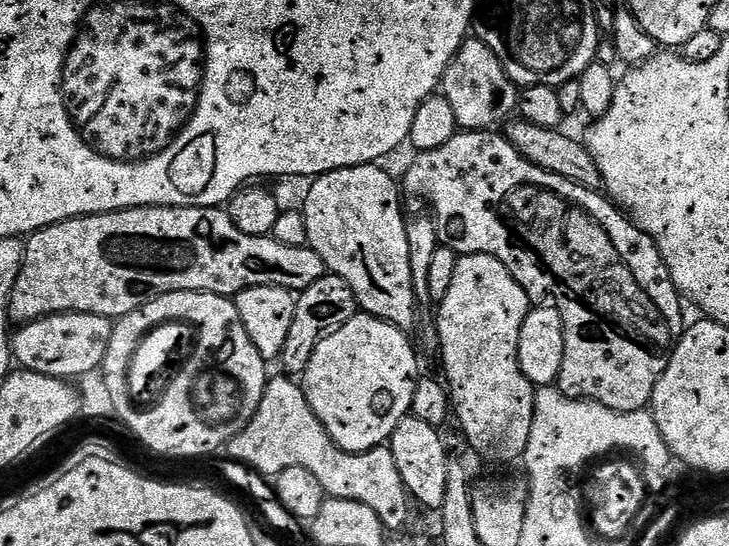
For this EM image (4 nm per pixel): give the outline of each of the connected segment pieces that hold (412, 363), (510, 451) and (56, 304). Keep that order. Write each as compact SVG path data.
M357 314L338 330L318 342L318 350L310 357L302 377L302 387L310 410L322 422L330 438L344 452L368 452L387 445L402 418L412 410L416 389L416 352L408 341L409 333L376 316Z
M486 254L460 256L454 266L454 279L452 279L450 290L446 290L446 298L439 301L438 308L440 308L440 313L436 316L436 332L440 335L440 360L444 363L445 376L443 379L446 381L448 394L452 398L454 420L460 423L460 428L464 431L469 446L482 459L493 460L496 464L512 464L515 460L517 463L523 457L526 446L530 442L530 426L534 422L534 402L537 394L537 389L528 381L526 374L522 374L522 366L518 366L518 338L522 334L522 322L526 322L526 314L530 311L530 301L526 290L522 290L522 286L518 286L518 282L510 274L510 270L506 270L506 266L502 266L502 262L498 262L498 258Z
M223 207L218 208L127 208L121 212L103 212L97 216L79 216L73 220L63 220L49 228L43 228L41 232L33 232L27 237L24 245L24 261L21 264L21 272L17 274L17 282L14 284L13 293L9 296L8 318L17 325L29 324L31 320L46 318L63 312L85 312L86 314L98 314L109 318L119 318L130 314L142 304L147 304L154 296L161 296L167 292L209 292L235 298L239 292L250 286L282 286L293 294L299 294L305 288L309 288L318 278L326 274L322 258L312 248L291 248L282 246L273 240L271 236L251 236L242 234L238 226L229 218Z

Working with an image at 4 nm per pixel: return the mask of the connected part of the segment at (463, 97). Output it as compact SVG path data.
M475 38L465 40L444 71L442 95L454 109L457 129L469 132L499 129L500 123L513 119L518 108L518 85L506 74L494 50Z

